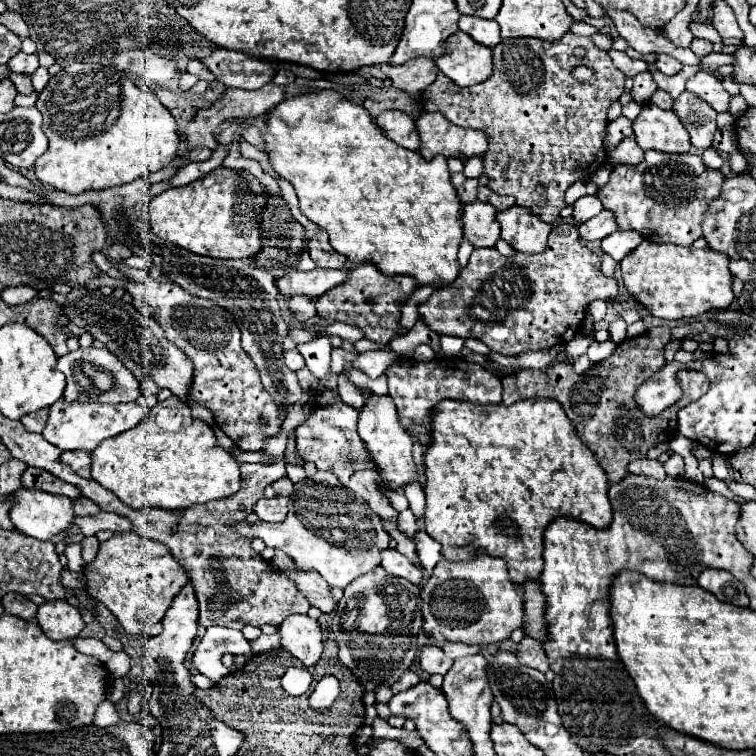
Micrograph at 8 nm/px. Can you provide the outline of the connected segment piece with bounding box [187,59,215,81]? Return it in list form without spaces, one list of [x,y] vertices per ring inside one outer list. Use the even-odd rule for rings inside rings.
[[[191,59],[189,61],[189,65],[187,65],[187,71],[189,73],[193,73],[193,75],[197,75],[199,79],[207,79],[207,81],[215,81],[213,77],[211,77],[211,71],[201,63],[201,61],[197,61],[197,59]]]

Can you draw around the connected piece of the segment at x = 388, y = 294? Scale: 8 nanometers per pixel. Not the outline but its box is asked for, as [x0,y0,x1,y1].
[315,263,417,343]

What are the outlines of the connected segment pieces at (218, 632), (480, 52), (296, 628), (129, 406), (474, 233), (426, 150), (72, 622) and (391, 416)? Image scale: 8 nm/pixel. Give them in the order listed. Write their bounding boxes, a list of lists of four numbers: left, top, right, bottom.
[[193,627,251,683],[435,31,493,87],[279,615,323,667],[43,401,145,451],[463,201,501,247],[415,113,487,159],[37,601,85,641],[357,395,417,491]]

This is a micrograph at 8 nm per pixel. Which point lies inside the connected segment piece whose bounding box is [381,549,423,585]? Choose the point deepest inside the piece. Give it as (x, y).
(394, 562)

